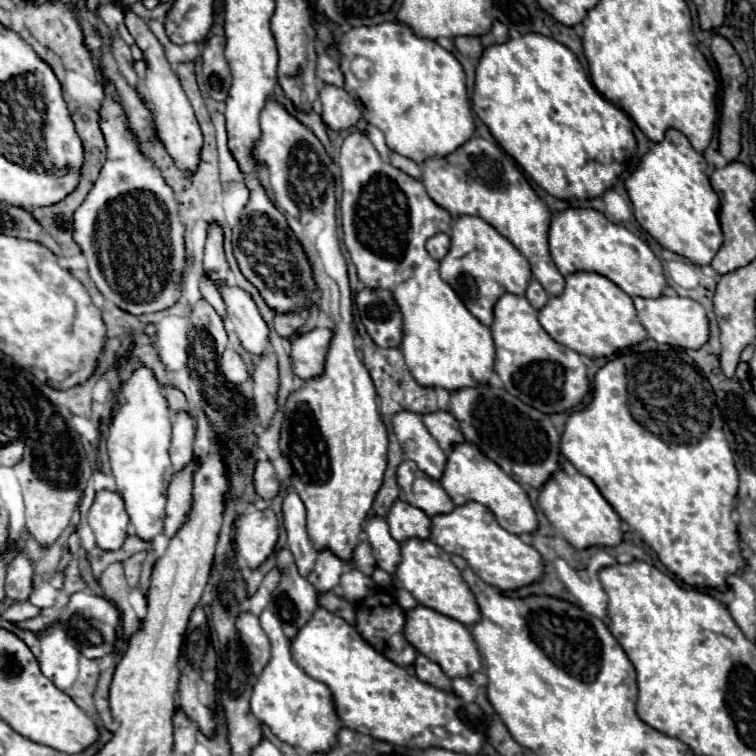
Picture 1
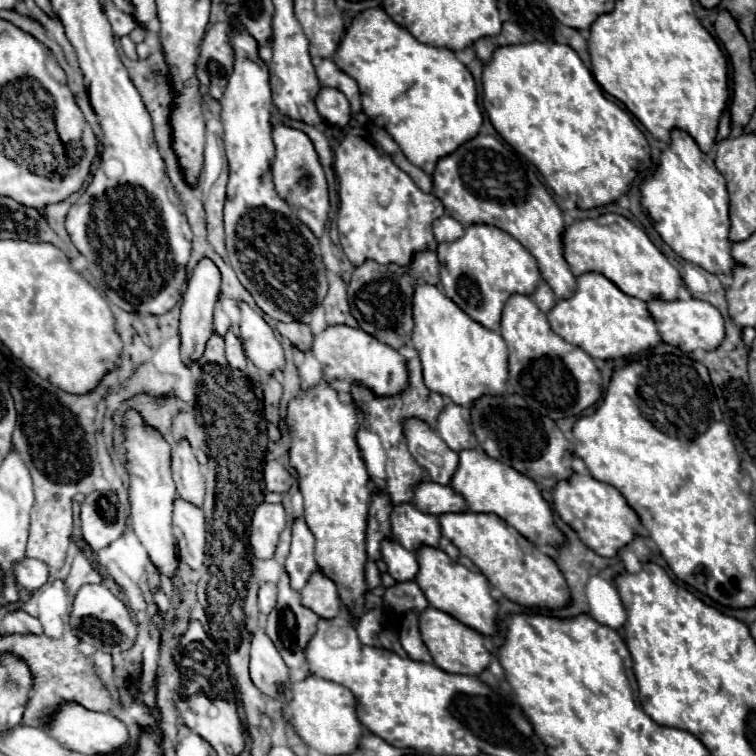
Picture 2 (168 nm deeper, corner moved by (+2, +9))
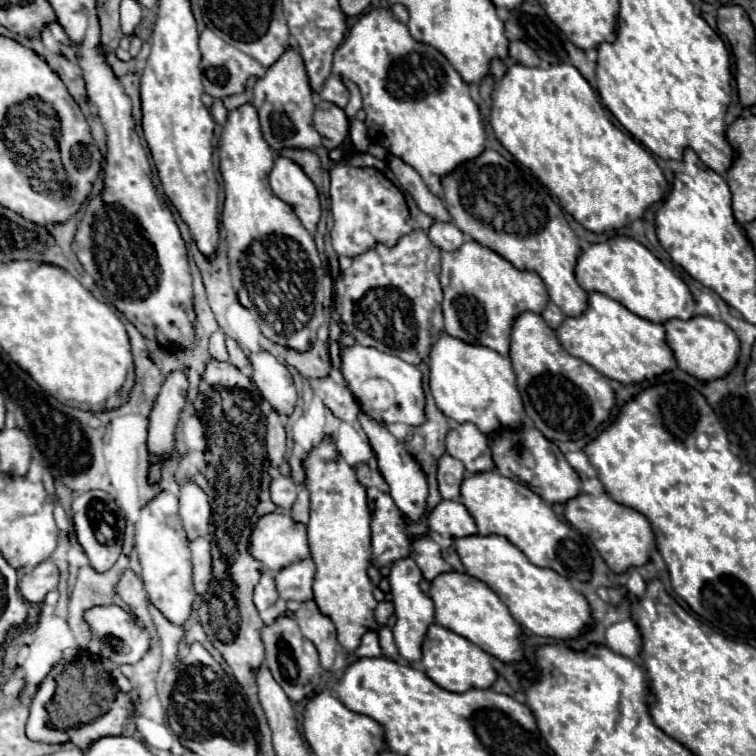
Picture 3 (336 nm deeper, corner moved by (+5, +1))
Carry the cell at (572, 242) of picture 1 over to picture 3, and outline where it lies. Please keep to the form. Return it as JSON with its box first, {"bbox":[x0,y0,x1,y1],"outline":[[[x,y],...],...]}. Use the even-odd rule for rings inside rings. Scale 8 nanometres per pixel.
{"bbox":[576,236,694,324],"outline":[[[612,236],[606,242],[596,242],[584,248],[576,264],[576,280],[586,292],[602,292],[626,306],[630,312],[650,322],[664,324],[670,318],[694,316],[694,298],[688,286],[666,268],[646,246],[628,236]]]}

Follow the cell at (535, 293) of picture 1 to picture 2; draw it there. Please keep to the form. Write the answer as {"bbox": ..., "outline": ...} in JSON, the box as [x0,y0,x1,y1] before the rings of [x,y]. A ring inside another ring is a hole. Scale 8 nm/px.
{"bbox":[531,282,557,312],"outline":[[[539,282],[537,290],[535,290],[535,294],[533,294],[531,298],[535,300],[535,304],[537,304],[543,312],[549,312],[549,310],[555,306],[555,302],[557,302],[553,290],[551,290],[545,282]]]}

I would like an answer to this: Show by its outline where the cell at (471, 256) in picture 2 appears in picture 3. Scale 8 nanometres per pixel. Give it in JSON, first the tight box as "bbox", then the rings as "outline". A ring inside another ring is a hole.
{"bbox":[440,240,548,356],"outline":[[[466,240],[454,252],[442,252],[440,282],[444,290],[444,330],[468,344],[488,346],[508,356],[510,326],[520,312],[542,312],[548,292],[542,278],[530,270],[514,268],[506,258],[488,246]]]}

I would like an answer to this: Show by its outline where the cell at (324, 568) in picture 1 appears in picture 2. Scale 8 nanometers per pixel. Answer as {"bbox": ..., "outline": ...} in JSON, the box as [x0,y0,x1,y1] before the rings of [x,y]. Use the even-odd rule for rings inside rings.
{"bbox":[301,570,341,618],"outline":[[[315,570],[307,586],[301,590],[301,602],[305,608],[315,612],[319,618],[335,618],[341,614],[341,600],[333,580]]]}

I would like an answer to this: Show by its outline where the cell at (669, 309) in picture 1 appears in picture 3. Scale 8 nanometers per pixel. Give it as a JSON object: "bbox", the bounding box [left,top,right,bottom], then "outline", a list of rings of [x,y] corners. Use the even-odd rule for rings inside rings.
{"bbox":[664,316,740,380],"outline":[[[692,316],[690,320],[668,320],[664,322],[666,328],[666,340],[668,346],[678,362],[678,366],[700,378],[700,380],[714,380],[718,376],[726,376],[726,372],[730,372],[736,364],[738,358],[738,350],[740,350],[740,342],[736,338],[736,334],[732,332],[730,326],[726,326],[724,322],[710,318],[710,316]]]}

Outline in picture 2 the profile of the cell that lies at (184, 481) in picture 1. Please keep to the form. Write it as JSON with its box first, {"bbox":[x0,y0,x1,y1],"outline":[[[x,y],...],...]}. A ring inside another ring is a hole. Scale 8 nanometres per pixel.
{"bbox":[173,498,205,570],"outline":[[[177,498],[173,510],[173,534],[181,560],[197,570],[205,558],[205,516],[201,508]]]}

